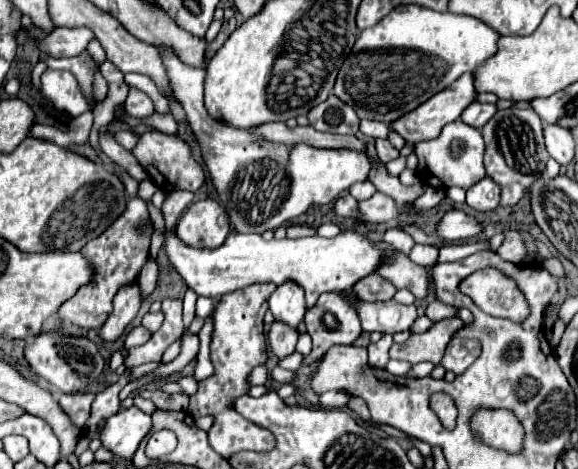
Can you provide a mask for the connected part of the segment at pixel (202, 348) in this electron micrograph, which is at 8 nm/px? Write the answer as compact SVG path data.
M207 317L203 329L199 331L199 353L197 353L195 369L193 369L193 377L197 381L203 381L209 375L213 375L213 365L209 359L209 339L211 339L211 319Z

